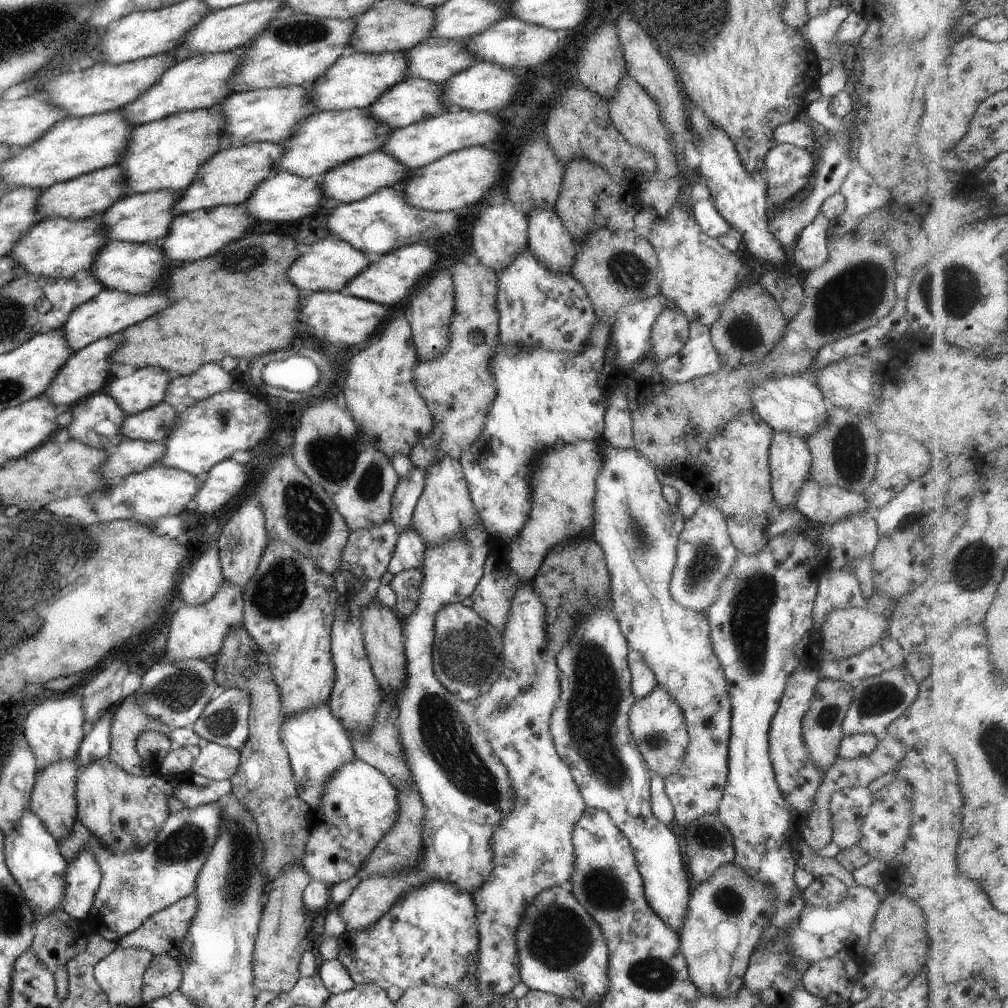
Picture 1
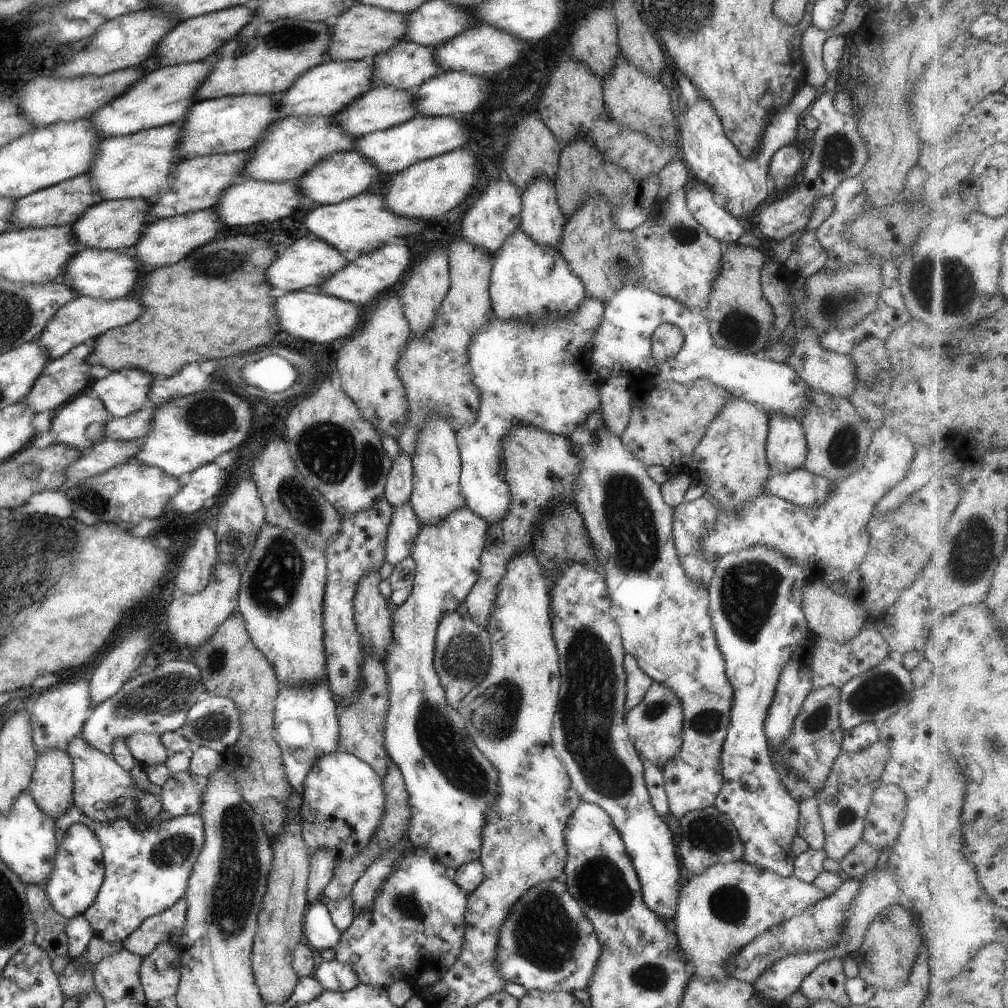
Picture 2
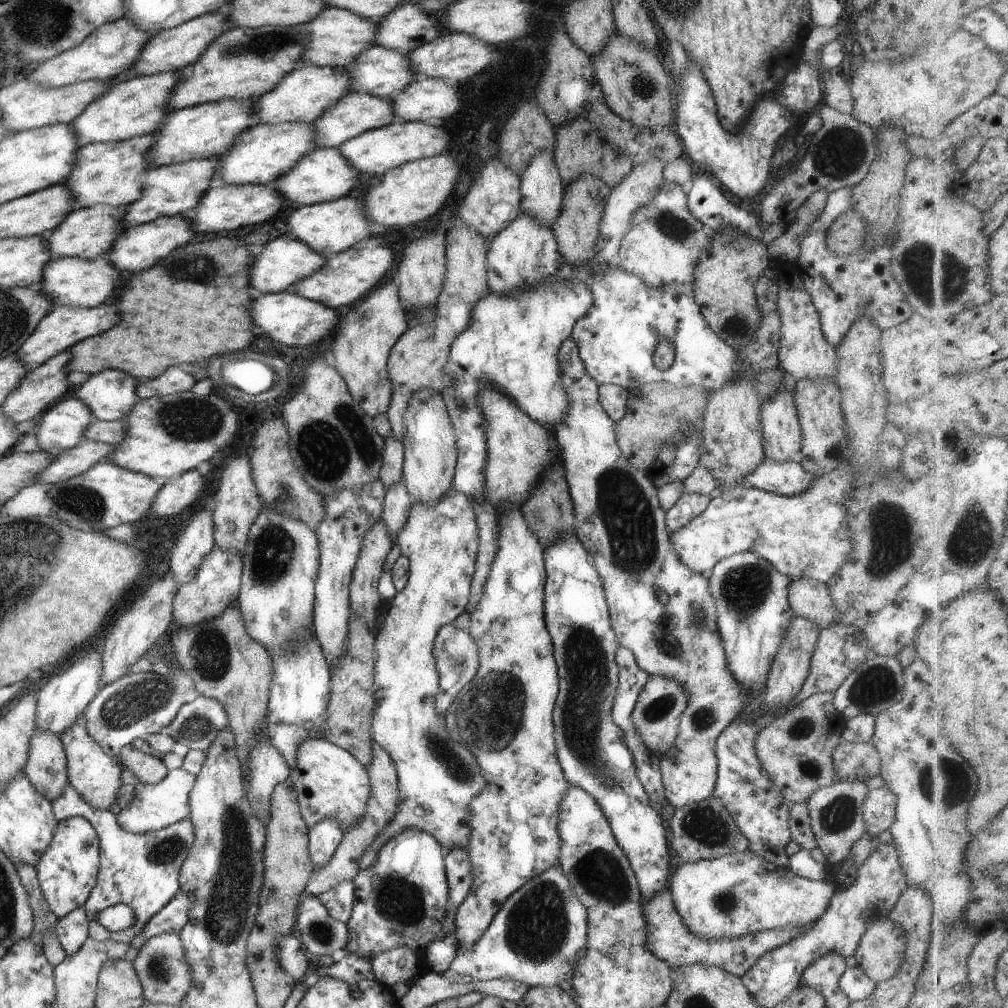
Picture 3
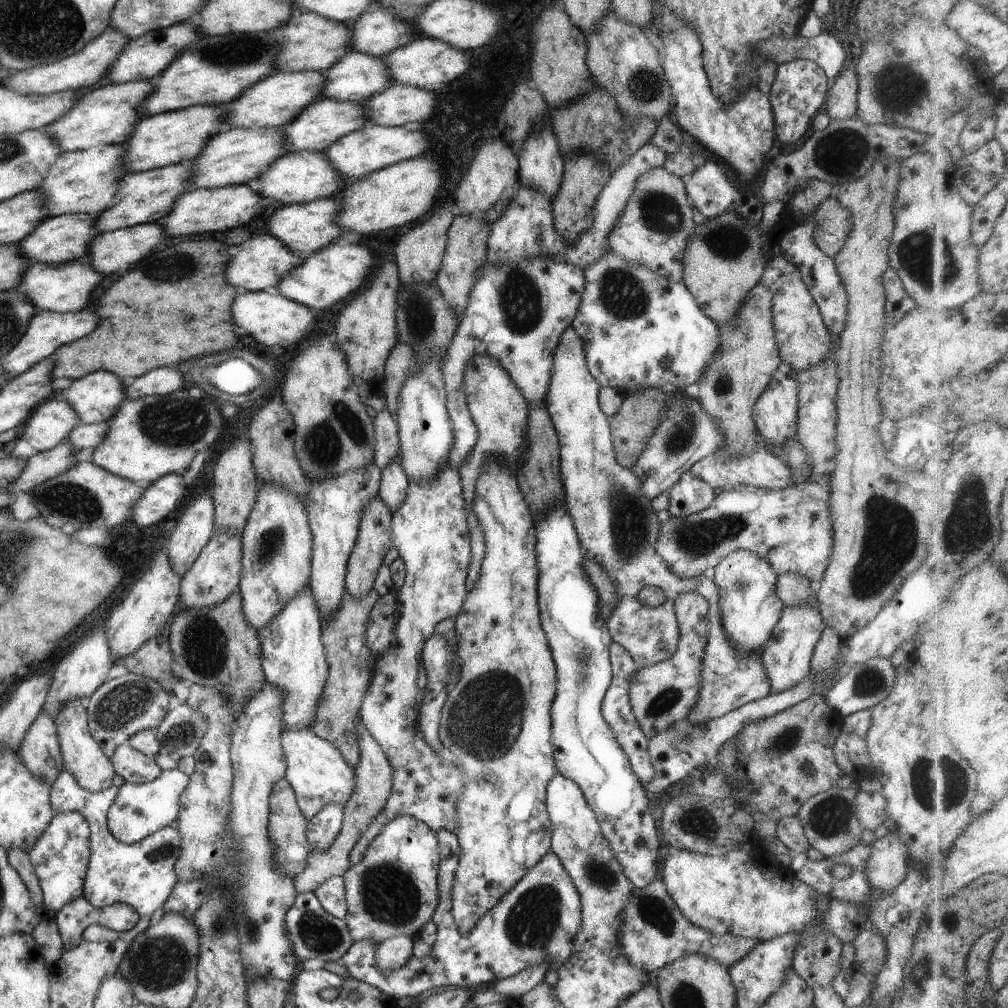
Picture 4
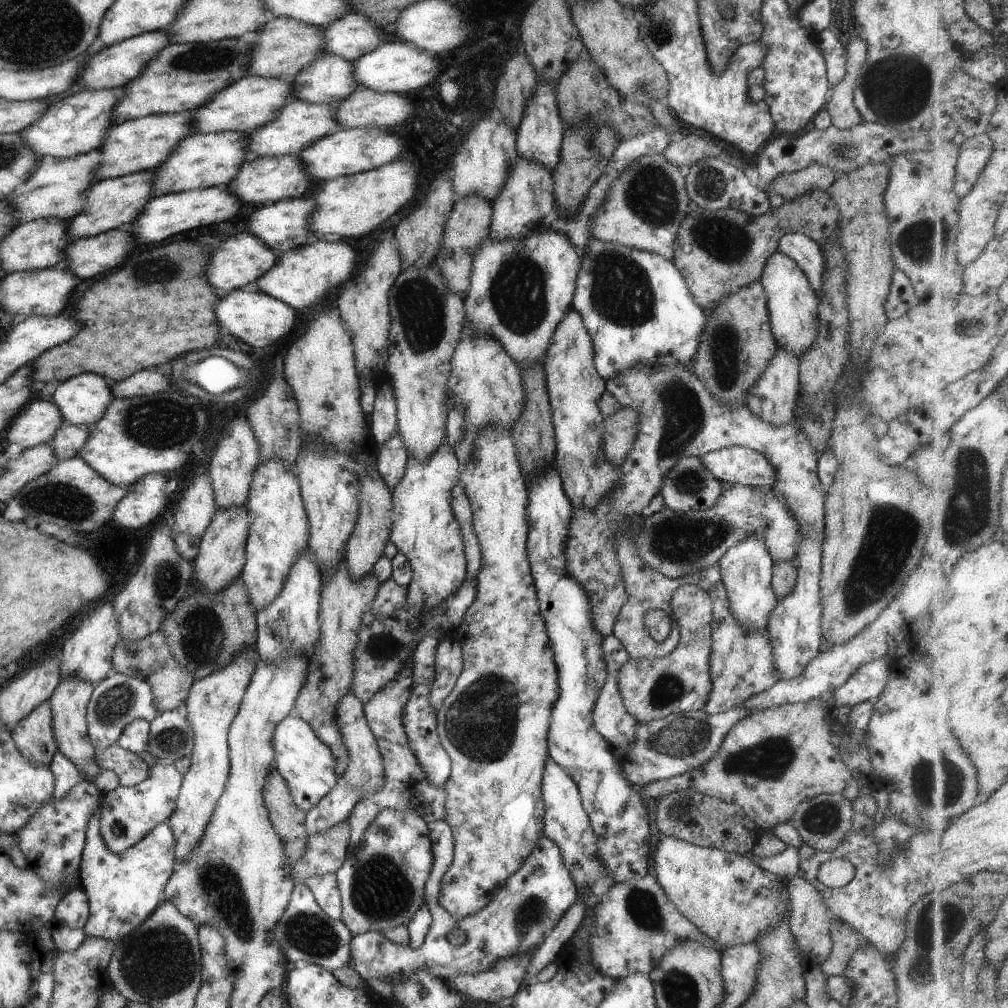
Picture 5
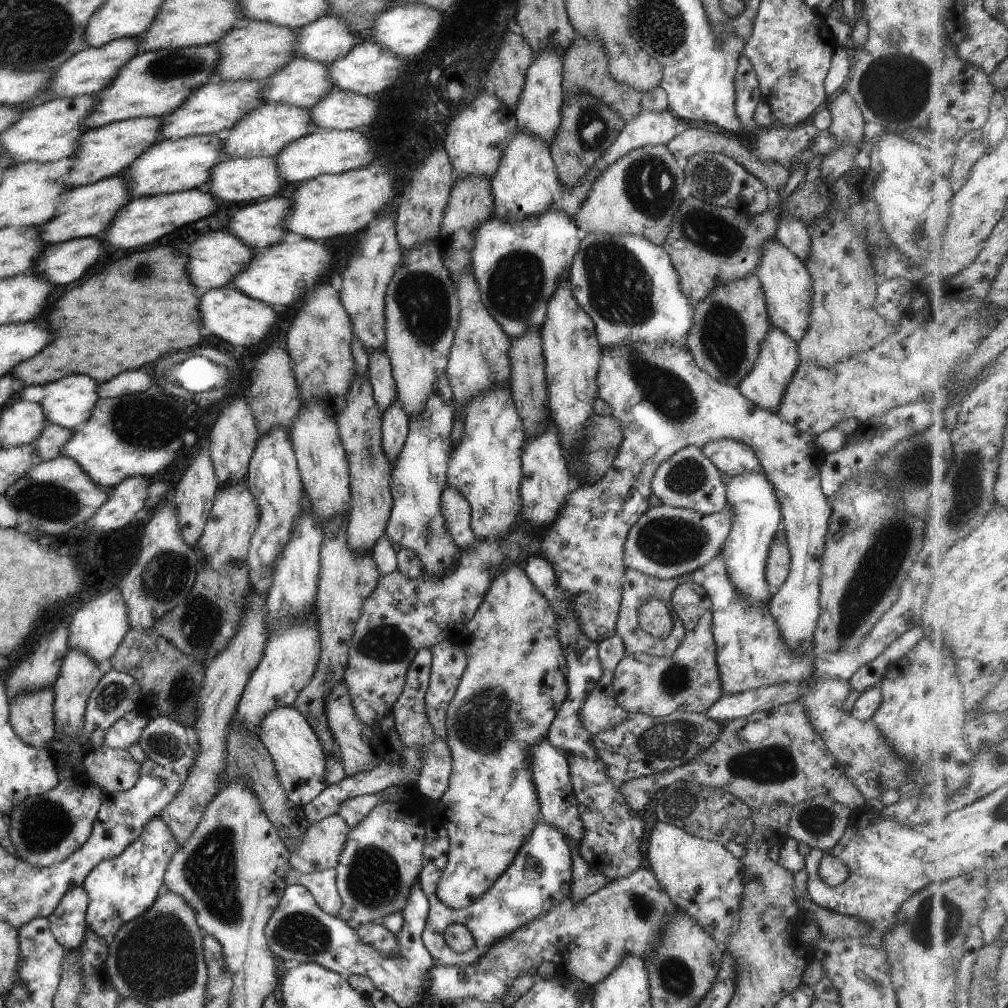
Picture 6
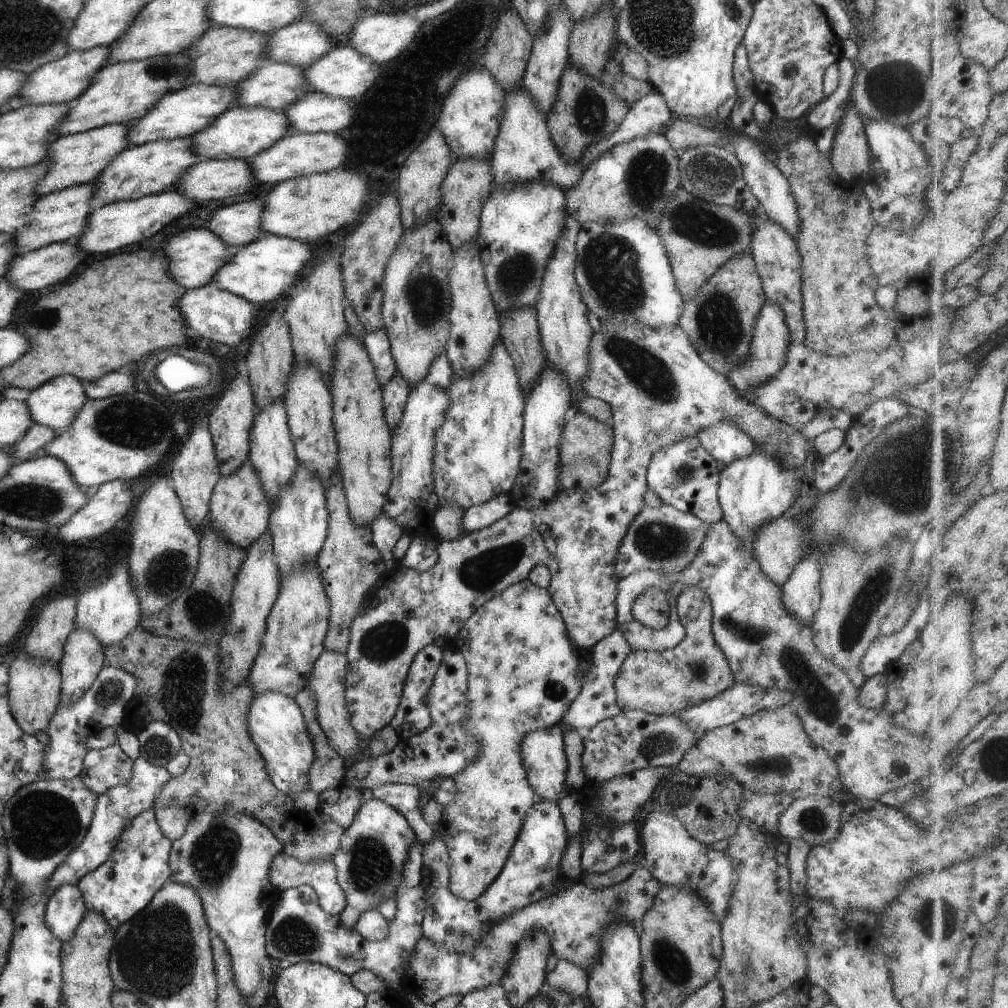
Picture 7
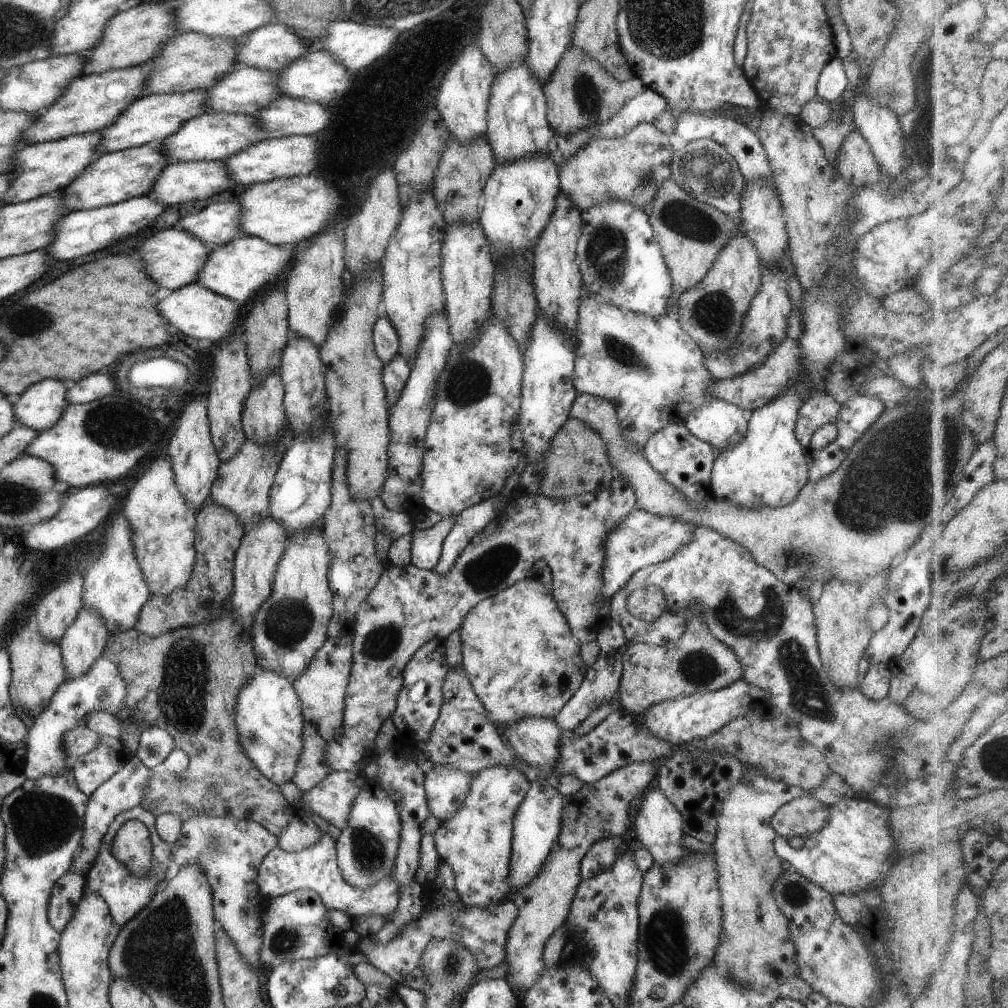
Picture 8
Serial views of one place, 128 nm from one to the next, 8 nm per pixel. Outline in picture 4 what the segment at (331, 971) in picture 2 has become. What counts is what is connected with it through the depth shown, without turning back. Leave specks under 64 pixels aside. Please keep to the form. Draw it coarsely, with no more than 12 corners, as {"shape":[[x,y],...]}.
{"shape":[[435,831],[431,952],[380,971],[378,944],[336,961],[395,1001],[495,983],[570,956],[580,899],[550,848],[459,936],[459,857]]}

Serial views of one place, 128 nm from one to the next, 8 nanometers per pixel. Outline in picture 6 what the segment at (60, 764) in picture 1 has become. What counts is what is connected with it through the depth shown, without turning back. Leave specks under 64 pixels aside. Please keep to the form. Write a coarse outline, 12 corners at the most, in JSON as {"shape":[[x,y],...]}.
{"shape":[[53,686],[9,700],[11,728],[23,744],[54,739]]}

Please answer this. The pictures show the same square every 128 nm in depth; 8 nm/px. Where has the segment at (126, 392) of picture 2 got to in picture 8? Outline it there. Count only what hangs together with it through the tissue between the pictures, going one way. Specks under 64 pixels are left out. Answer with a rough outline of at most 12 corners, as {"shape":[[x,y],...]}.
{"shape":[[61,381],[31,384],[13,404],[18,424],[49,429],[68,404]]}

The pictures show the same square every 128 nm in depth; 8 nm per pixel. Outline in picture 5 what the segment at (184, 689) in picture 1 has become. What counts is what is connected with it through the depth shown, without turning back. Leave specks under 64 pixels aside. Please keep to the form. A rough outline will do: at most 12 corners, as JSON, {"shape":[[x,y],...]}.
{"shape":[[115,673],[93,687],[86,706],[95,751],[131,720],[158,713],[151,686]]}

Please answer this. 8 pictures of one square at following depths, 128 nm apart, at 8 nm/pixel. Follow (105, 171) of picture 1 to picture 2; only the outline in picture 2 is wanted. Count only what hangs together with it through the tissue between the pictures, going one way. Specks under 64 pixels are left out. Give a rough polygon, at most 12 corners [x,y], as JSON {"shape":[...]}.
{"shape":[[88,173],[15,199],[13,230],[75,222],[96,203]]}

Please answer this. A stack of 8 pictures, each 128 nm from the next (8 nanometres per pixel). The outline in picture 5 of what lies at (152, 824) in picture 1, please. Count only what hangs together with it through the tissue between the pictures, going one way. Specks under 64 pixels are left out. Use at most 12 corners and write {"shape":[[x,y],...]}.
{"shape":[[65,676],[48,698],[57,750],[85,781],[101,772],[87,736],[94,685]]}

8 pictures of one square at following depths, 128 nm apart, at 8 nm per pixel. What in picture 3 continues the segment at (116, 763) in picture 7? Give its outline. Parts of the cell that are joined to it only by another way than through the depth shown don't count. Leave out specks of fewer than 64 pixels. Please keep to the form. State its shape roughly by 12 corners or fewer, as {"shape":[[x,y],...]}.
{"shape":[[131,744],[117,760],[139,783],[160,782],[168,772],[162,760]]}

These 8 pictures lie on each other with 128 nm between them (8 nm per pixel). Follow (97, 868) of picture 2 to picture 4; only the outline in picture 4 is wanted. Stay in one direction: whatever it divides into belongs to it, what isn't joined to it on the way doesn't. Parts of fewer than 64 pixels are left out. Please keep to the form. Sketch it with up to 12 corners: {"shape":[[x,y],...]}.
{"shape":[[51,817],[26,852],[52,914],[82,896],[87,821]]}

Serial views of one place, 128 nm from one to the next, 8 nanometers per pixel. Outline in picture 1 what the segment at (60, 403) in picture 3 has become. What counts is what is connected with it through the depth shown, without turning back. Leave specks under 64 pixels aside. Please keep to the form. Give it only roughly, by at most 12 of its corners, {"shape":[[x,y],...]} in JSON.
{"shape":[[103,390],[68,407],[69,439],[109,450],[125,420]]}

